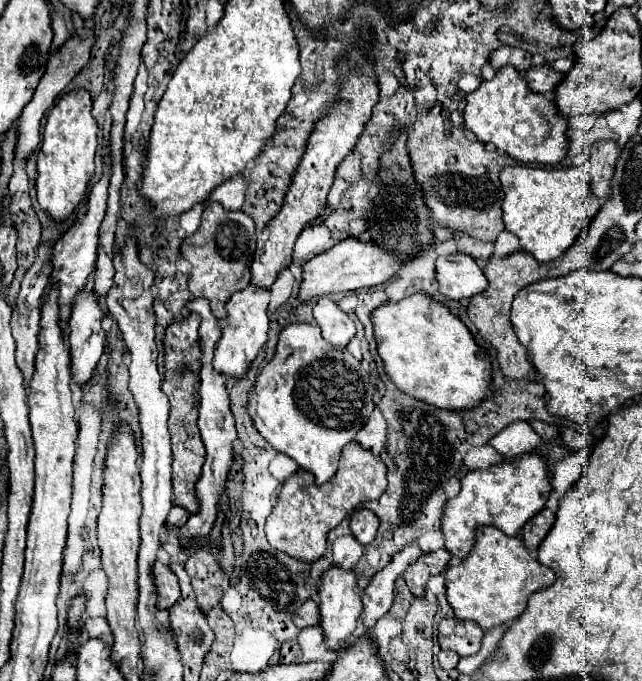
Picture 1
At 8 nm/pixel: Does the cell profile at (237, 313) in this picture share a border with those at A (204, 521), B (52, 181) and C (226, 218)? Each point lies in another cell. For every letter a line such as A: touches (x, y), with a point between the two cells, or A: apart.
A: touches (213, 352)
B: apart
C: touches (229, 298)

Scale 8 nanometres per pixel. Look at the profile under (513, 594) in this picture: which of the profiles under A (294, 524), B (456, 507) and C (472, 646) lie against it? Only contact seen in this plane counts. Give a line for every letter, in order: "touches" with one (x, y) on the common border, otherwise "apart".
A: apart
B: touches (487, 525)
C: touches (470, 621)

